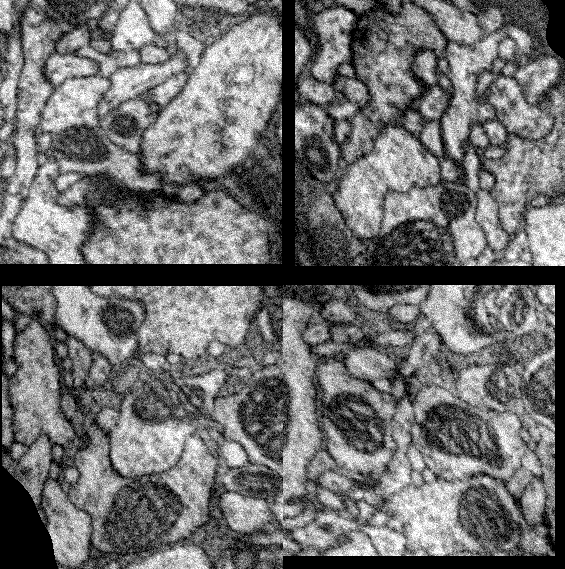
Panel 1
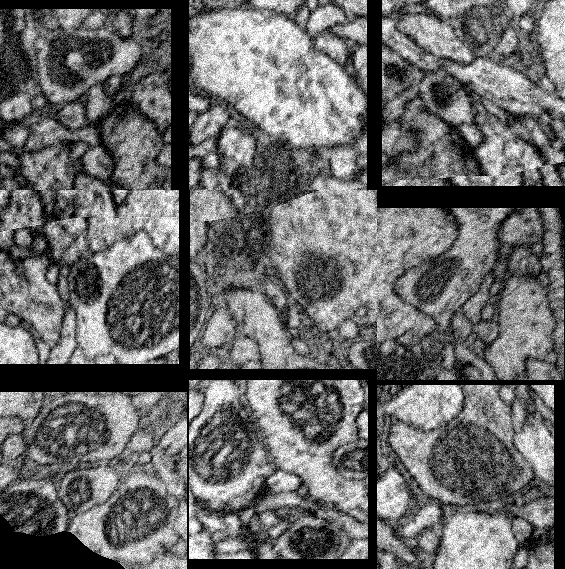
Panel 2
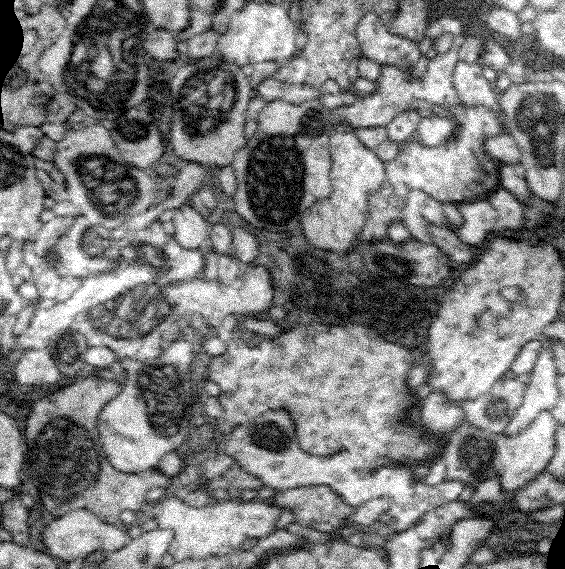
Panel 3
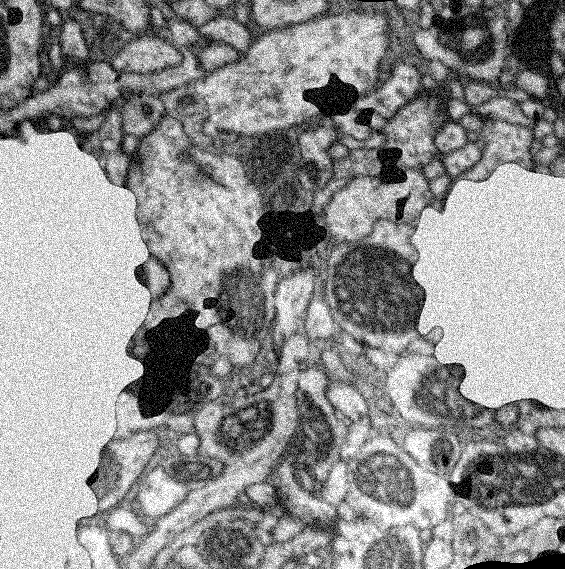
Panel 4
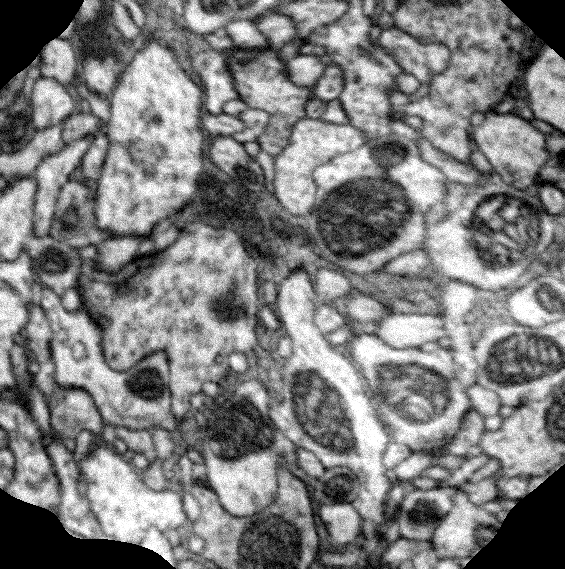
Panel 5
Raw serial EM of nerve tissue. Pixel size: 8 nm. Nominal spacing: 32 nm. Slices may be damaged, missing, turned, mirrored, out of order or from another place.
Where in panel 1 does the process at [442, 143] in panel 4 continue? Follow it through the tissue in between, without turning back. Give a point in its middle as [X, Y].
[426, 68]

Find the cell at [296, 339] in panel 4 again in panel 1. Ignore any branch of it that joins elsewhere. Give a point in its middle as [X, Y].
[316, 333]

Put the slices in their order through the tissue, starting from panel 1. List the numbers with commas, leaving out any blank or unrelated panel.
1, 3, 5, 2, 4

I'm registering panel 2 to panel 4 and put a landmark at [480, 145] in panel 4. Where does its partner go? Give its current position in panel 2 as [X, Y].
[71, 174]

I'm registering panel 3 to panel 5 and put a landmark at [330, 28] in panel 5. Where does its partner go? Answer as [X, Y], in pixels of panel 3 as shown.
[451, 88]

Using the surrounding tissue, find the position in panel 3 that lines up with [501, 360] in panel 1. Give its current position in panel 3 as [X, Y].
[154, 118]

